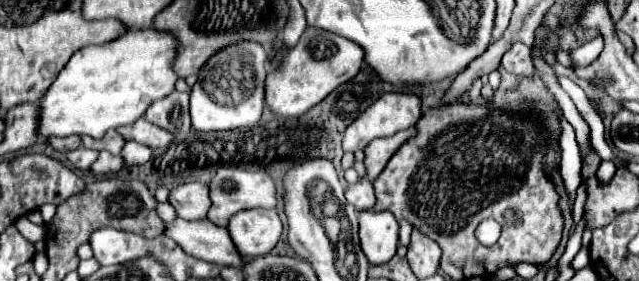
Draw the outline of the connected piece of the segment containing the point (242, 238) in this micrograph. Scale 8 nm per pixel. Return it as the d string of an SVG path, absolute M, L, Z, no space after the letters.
M275 208L243 210L229 220L229 234L241 256L267 254L281 236L281 220Z

